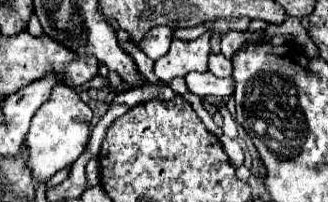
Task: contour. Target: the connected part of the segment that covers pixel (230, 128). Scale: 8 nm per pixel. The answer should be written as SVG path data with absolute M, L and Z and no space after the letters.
M223 100L218 105L218 110L223 116L223 134L229 138L235 139L238 136L237 126L238 124L233 119L231 113L226 108L226 104Z

